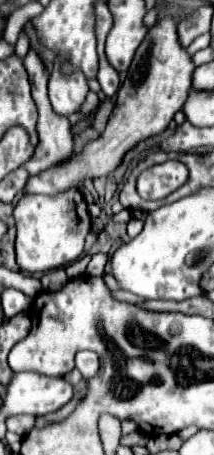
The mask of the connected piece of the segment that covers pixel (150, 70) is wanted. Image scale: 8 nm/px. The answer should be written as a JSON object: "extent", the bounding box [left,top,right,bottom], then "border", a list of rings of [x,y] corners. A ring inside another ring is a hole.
{"extent":[23,16,193,194],"border":[[[171,16],[159,20],[149,34],[137,48],[133,64],[127,72],[127,78],[117,94],[117,104],[113,114],[109,116],[105,132],[87,142],[85,148],[69,160],[69,164],[61,164],[61,168],[51,168],[49,172],[41,172],[41,176],[31,176],[23,188],[23,194],[53,194],[65,192],[79,182],[91,178],[103,178],[111,174],[123,160],[123,156],[135,148],[139,142],[161,134],[169,122],[173,120],[175,112],[179,112],[187,100],[191,90],[191,74],[193,62],[187,50],[181,48],[177,40],[177,24]]]}

